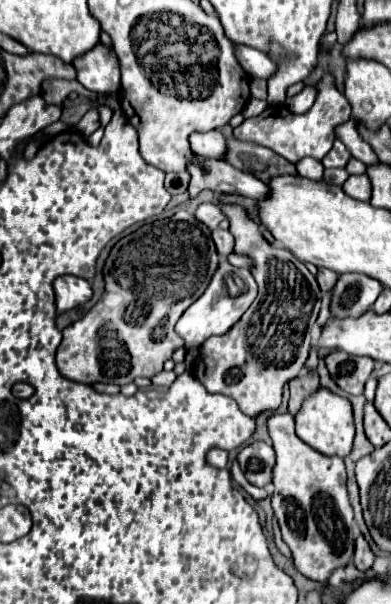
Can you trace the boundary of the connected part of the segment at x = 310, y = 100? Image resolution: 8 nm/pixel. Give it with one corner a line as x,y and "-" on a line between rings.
304,86
304,90
300,92
300,94
296,94
294,98
290,98
288,100
288,108
294,112
294,114
302,114
302,112
306,112
312,104
314,104
314,100
316,100
316,86

